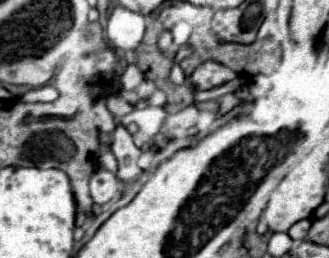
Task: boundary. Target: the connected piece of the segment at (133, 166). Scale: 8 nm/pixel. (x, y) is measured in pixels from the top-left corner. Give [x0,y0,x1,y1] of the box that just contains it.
[111,127,141,183]

